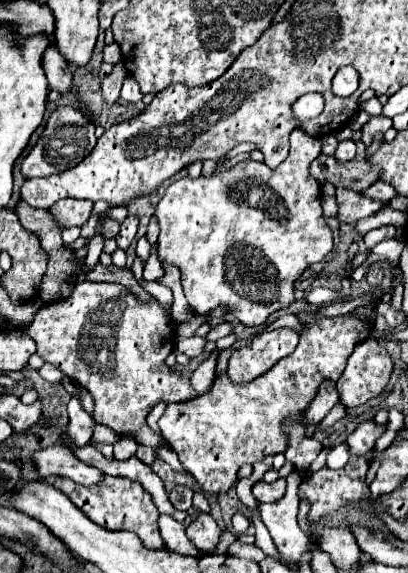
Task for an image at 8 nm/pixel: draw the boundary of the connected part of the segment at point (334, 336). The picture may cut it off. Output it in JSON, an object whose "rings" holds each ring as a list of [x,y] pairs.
{"rings":[[[312,310],[312,312],[300,312],[298,320],[302,322],[302,330],[298,332],[300,342],[288,358],[282,358],[268,372],[264,372],[256,380],[246,382],[242,386],[230,382],[228,374],[220,374],[220,376],[216,376],[216,382],[210,388],[210,392],[206,392],[198,398],[192,398],[192,402],[168,404],[166,412],[158,420],[158,428],[160,428],[162,436],[170,442],[172,450],[178,454],[184,470],[196,478],[196,482],[200,484],[200,488],[204,492],[216,492],[216,494],[226,492],[226,490],[230,490],[232,484],[236,484],[236,480],[238,480],[236,474],[242,464],[254,464],[258,460],[264,460],[270,454],[286,452],[288,436],[286,436],[286,430],[282,428],[282,422],[290,416],[304,418],[304,412],[310,406],[310,402],[314,400],[318,386],[324,380],[336,382],[342,376],[348,356],[352,354],[354,346],[364,342],[372,330],[372,322],[360,320],[354,312],[348,312],[344,316],[326,317],[322,316],[320,312]]]}

